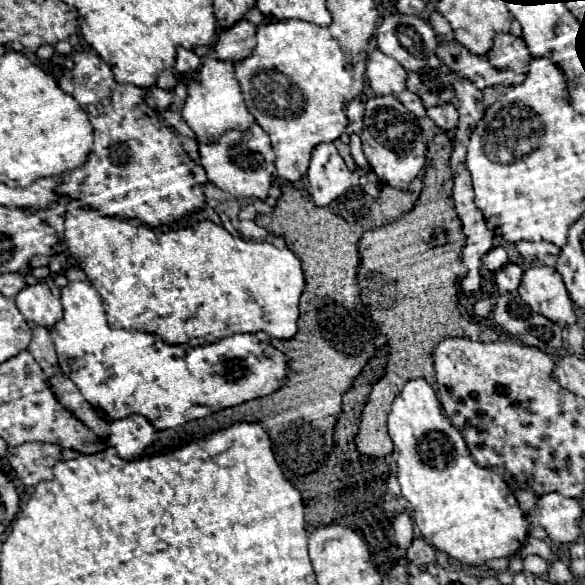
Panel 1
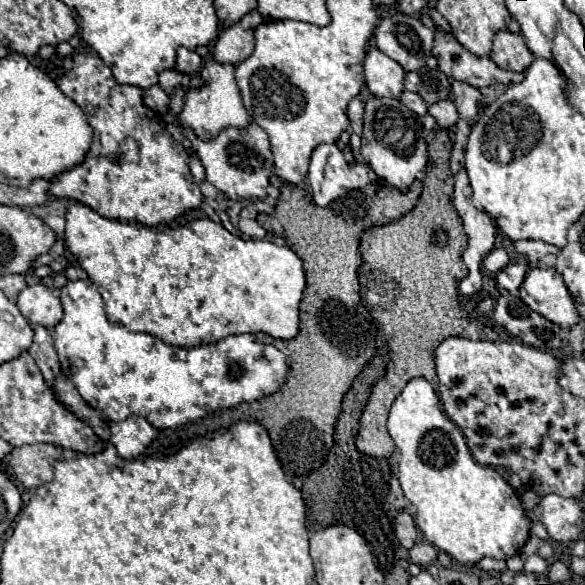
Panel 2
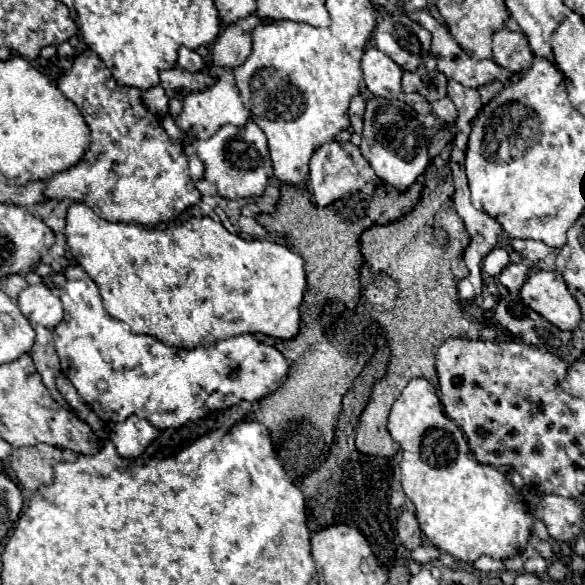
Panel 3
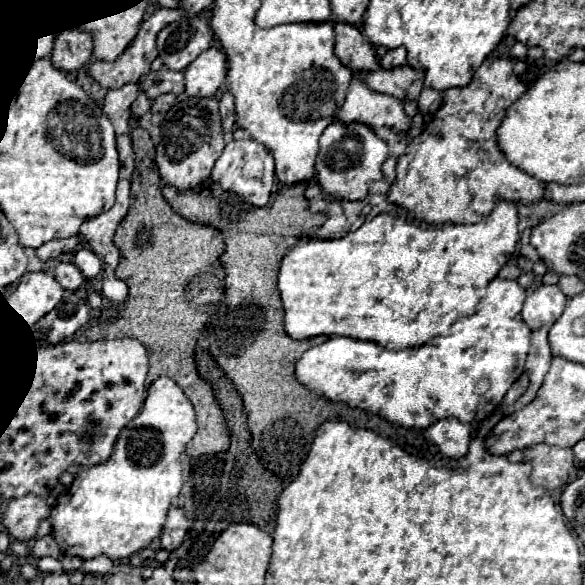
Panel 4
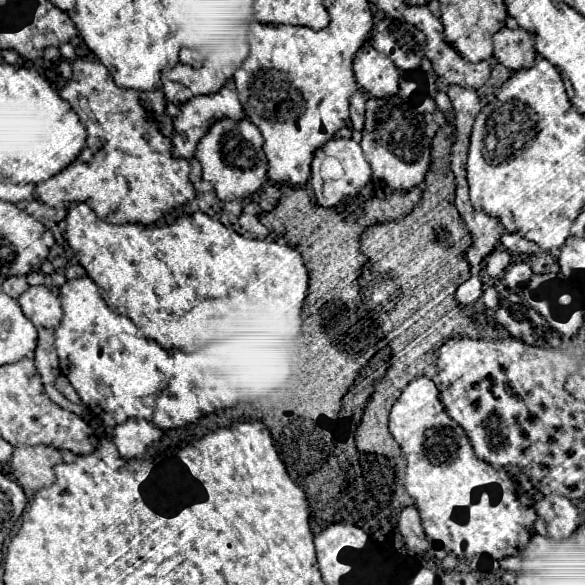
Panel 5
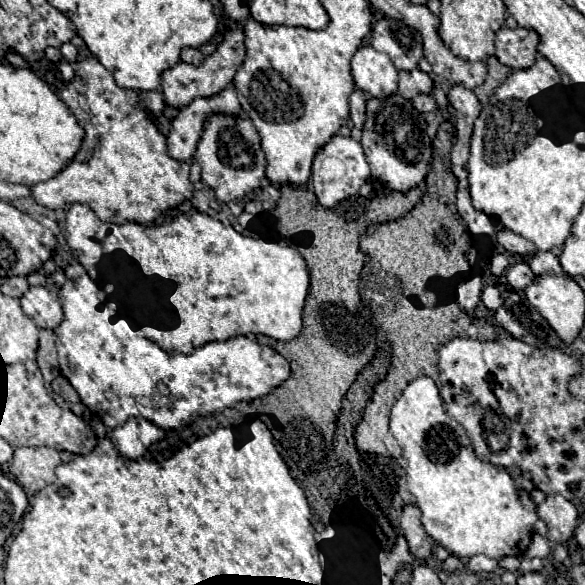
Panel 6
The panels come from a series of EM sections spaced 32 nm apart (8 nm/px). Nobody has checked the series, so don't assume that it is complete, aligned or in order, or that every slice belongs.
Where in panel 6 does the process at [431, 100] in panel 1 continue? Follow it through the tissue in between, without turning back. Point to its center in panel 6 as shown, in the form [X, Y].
[411, 83]

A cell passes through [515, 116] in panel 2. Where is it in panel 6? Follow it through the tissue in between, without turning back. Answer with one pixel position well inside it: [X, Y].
[532, 161]

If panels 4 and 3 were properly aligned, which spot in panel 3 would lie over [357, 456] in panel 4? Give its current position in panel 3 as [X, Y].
[227, 456]

